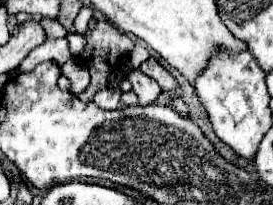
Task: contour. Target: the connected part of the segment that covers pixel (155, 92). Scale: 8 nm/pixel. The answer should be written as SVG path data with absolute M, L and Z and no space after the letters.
M132 70L128 74L128 80L132 82L132 90L136 92L140 106L154 104L158 100L158 96L162 94L162 88L158 86L158 82L150 80L148 76L142 76L142 72L138 72L138 70Z

